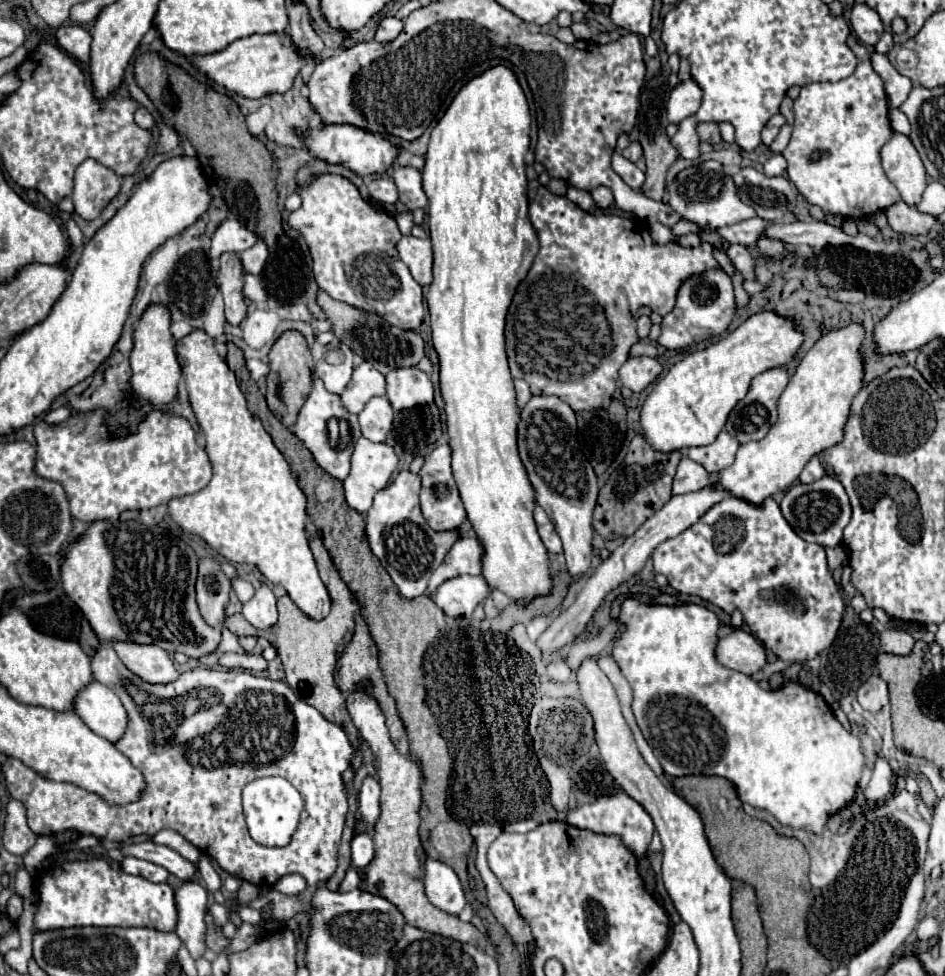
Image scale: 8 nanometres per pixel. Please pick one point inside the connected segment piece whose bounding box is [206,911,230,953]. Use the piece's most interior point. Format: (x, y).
(217, 942)

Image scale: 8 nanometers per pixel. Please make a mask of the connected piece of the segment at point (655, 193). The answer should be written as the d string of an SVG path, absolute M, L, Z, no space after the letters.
M660 71L654 79L650 79L646 83L646 87L642 89L642 107L640 107L640 115L638 115L638 127L640 127L640 145L644 149L644 157L646 157L646 181L642 185L642 193L650 199L660 201L664 195L664 183L666 183L666 173L670 169L670 165L678 159L678 149L672 145L670 137L666 135L666 101L668 95L672 91L672 87L668 85L668 75L670 71Z

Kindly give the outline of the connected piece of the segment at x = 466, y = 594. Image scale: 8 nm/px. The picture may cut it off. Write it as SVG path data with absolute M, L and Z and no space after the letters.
M460 575L446 579L436 593L432 595L434 603L450 617L468 617L476 609L476 605L486 599L490 593L490 585L482 575Z

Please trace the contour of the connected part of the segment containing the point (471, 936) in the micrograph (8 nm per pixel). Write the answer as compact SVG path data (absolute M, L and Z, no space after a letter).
M354 691L346 697L348 713L364 737L364 741L370 745L374 751L374 765L380 777L380 787L382 787L382 797L380 797L380 809L382 815L378 819L378 825L374 827L374 847L376 847L376 857L370 865L362 869L348 869L344 881L340 883L340 893L352 891L352 889L362 889L374 895L382 895L388 901L392 901L402 915L406 917L408 925L414 925L418 929L438 933L456 941L466 941L472 945L478 945L478 949L484 949L488 939L472 925L460 921L456 915L450 915L438 907L434 907L426 893L424 893L424 849L420 843L418 827L420 827L420 803L422 803L422 771L418 763L412 757L404 757L396 751L388 727L386 727L386 717L382 709L378 707L378 701L372 695L366 695L362 691Z

